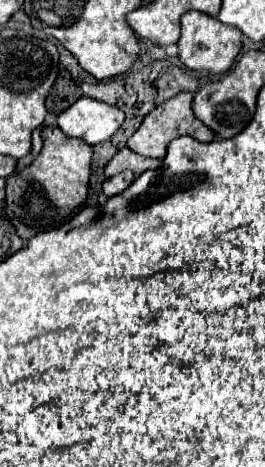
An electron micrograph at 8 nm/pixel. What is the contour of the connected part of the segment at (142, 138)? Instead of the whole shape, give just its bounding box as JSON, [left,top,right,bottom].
[126,93,214,159]

